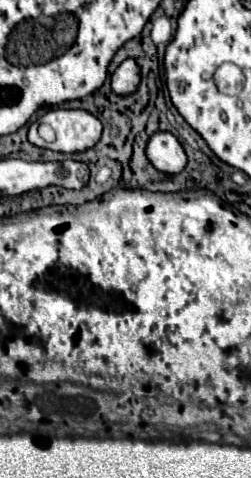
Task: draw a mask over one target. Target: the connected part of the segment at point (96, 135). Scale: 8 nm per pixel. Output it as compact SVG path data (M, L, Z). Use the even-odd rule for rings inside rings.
M52 109L30 125L28 141L36 147L44 147L44 149L52 149L52 151L76 153L76 151L86 151L86 149L94 147L100 141L100 135L102 135L102 123L88 111ZM40 123L48 123L54 129L54 133L56 133L54 143L46 143L38 135Z

